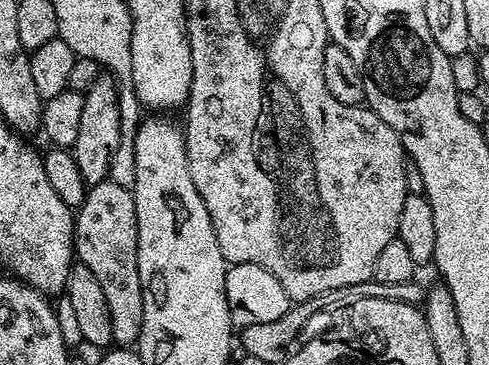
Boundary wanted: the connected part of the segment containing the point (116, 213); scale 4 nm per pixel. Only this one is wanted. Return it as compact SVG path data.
M113 181L90 187L82 206L73 218L75 253L78 265L89 268L105 291L109 316L113 320L113 343L131 348L138 343L143 323L143 289L137 268L137 208L135 195L128 187Z

